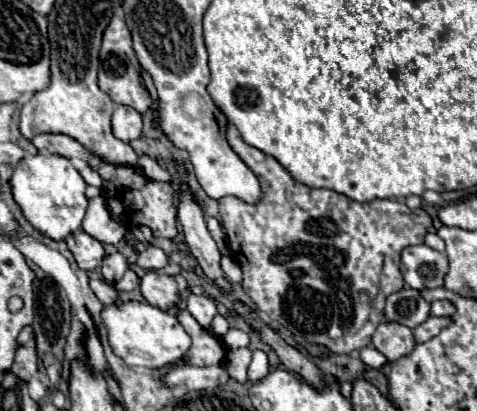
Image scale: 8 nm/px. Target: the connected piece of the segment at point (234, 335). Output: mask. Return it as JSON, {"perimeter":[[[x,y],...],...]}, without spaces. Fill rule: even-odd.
{"perimeter":[[[231,328],[225,336],[223,336],[225,344],[231,348],[231,350],[237,350],[237,348],[245,348],[249,346],[249,336],[237,328]]]}

